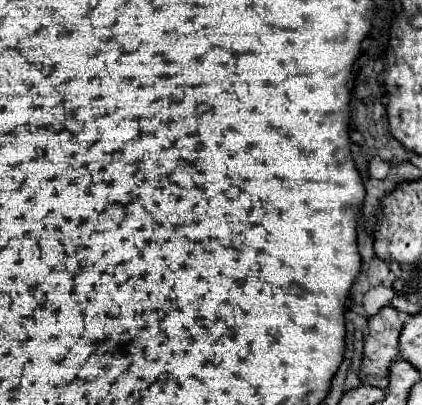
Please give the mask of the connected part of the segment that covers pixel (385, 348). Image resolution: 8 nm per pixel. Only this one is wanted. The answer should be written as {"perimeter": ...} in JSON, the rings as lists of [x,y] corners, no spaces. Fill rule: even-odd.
{"perimeter":[[[384,306],[368,318],[368,336],[364,338],[364,356],[358,370],[362,386],[388,386],[388,368],[398,358],[398,336],[402,332],[402,316],[392,306]]]}

